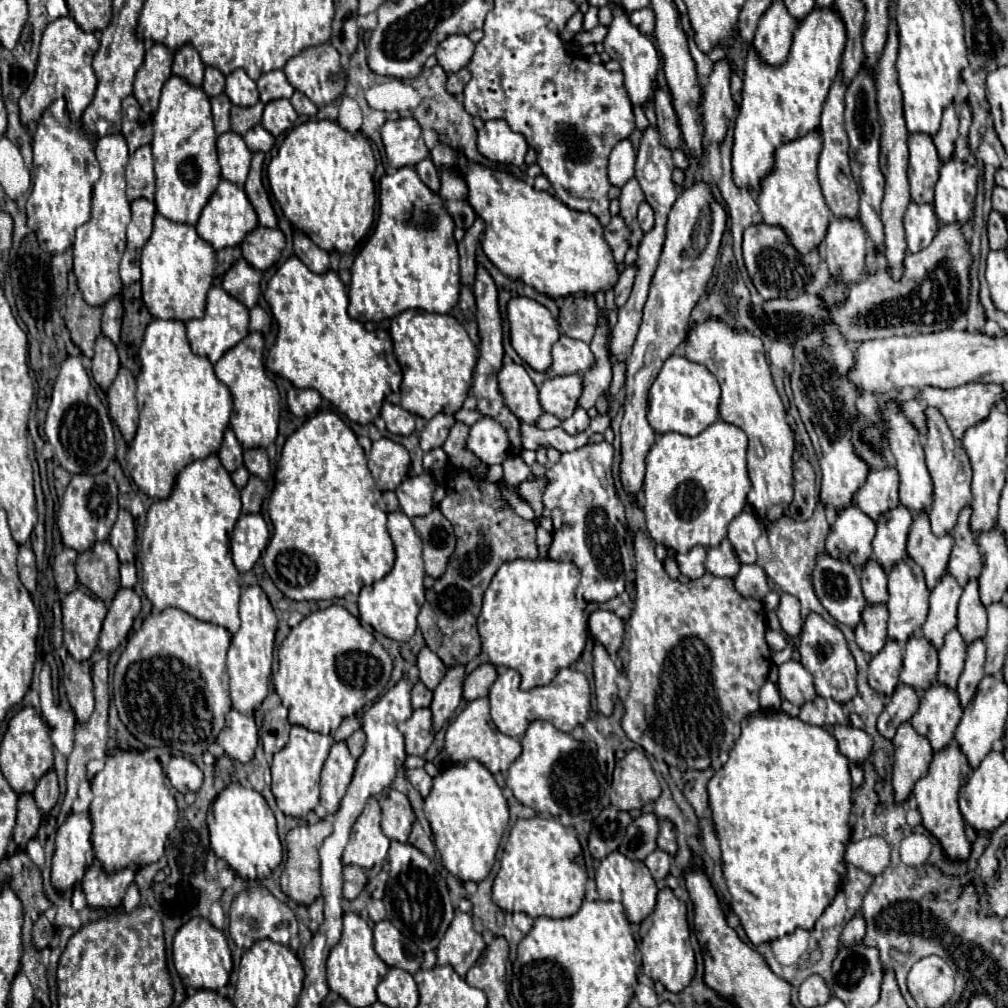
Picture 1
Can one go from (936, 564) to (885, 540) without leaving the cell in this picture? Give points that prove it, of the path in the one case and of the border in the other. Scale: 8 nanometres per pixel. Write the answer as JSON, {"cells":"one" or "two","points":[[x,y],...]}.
{"cells":"two","points":[[907,556],[908,535],[910,532],[910,527],[913,523],[914,513]]}

